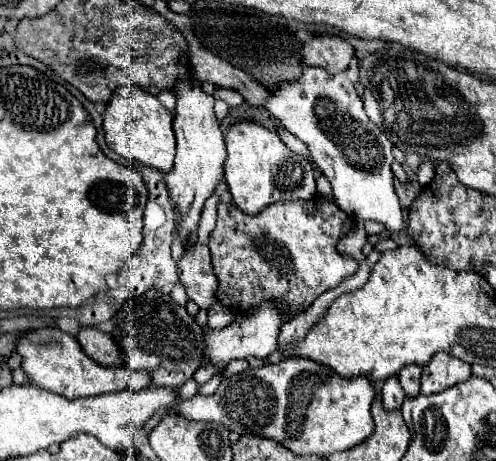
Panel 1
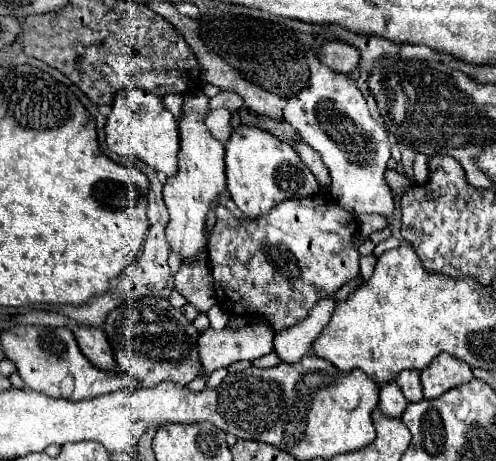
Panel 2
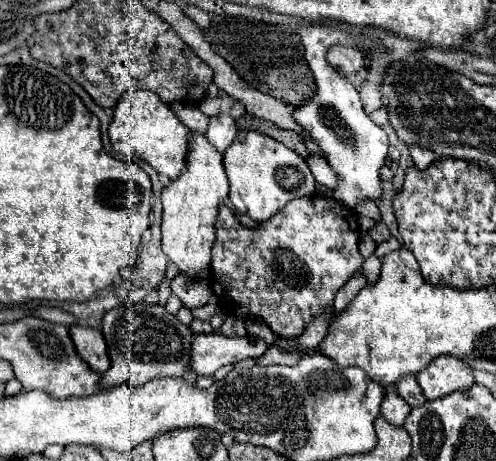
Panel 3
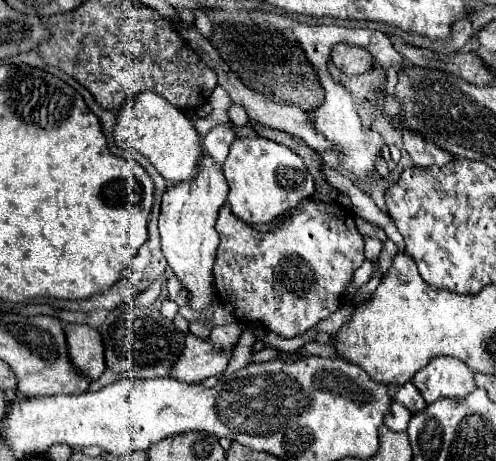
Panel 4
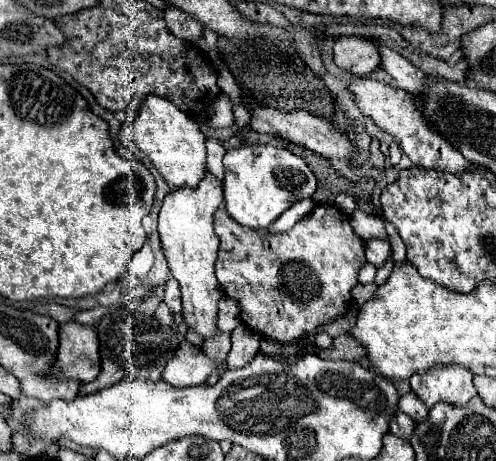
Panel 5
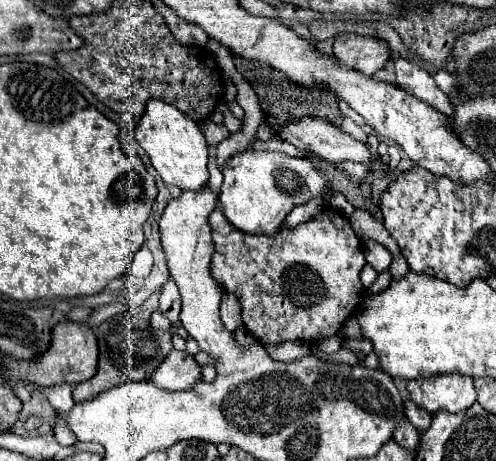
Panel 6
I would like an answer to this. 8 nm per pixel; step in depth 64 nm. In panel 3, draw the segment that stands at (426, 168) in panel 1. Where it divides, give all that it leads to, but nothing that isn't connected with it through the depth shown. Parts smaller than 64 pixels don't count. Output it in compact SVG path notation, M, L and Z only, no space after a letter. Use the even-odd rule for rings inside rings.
M410 144L408 150L410 150L410 156L412 156L412 160L414 160L414 164L416 164L418 168L428 168L428 166L434 164L436 160L440 160L440 158L438 158L436 154L432 154L430 150L420 148L420 146L414 146L414 144Z

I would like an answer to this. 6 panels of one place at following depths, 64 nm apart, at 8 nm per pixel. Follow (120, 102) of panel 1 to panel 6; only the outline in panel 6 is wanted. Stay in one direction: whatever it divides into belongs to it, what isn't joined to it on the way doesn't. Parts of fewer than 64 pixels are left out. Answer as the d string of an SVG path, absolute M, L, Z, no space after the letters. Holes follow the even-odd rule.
M150 100L138 128L134 130L134 140L150 156L152 166L162 176L166 186L178 186L180 190L198 192L208 184L208 142L198 124L184 116L180 110L164 104L162 100Z

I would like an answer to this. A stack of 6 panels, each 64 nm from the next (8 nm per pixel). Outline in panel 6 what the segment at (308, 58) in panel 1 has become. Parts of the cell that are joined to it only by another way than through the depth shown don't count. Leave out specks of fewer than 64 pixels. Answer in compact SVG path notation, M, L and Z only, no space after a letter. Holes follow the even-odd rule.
M340 32L334 38L334 56L342 64L372 76L378 70L386 68L386 64L392 60L392 50L388 44L384 44L384 40L378 40L374 36Z

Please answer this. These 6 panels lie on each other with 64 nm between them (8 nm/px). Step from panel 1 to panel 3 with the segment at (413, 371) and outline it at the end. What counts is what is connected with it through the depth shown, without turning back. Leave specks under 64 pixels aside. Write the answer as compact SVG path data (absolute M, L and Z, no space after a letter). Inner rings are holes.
M404 376L404 380L400 380L400 384L396 384L396 390L398 390L398 396L408 402L410 408L416 408L416 406L426 402L426 398L420 392L420 386L416 384L414 376Z

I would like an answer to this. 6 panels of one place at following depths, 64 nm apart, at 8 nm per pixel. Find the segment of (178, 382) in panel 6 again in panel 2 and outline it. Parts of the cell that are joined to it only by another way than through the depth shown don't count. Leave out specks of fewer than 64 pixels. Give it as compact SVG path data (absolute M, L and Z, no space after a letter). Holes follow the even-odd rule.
M258 320L254 324L246 324L240 330L204 330L198 340L198 358L202 364L202 374L210 376L216 368L228 368L232 362L238 360L256 360L262 358L272 350L272 338L274 338L274 328L268 324L268 320Z

